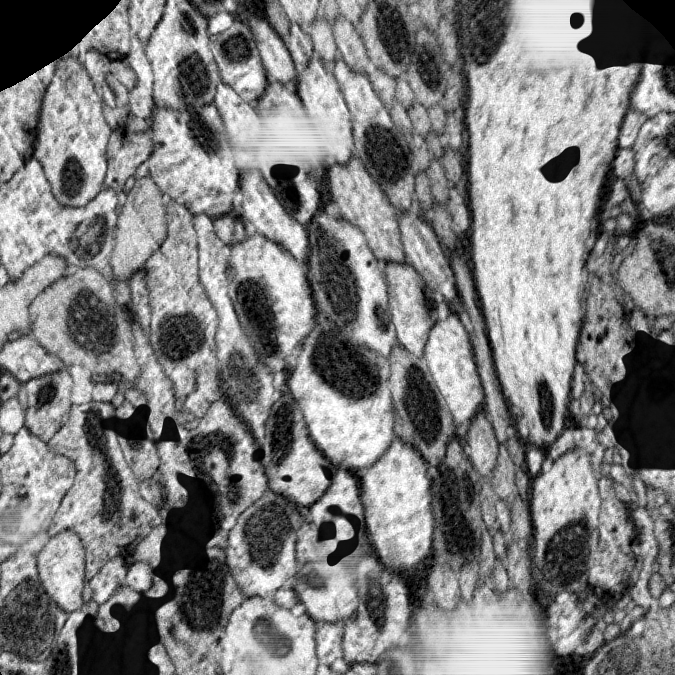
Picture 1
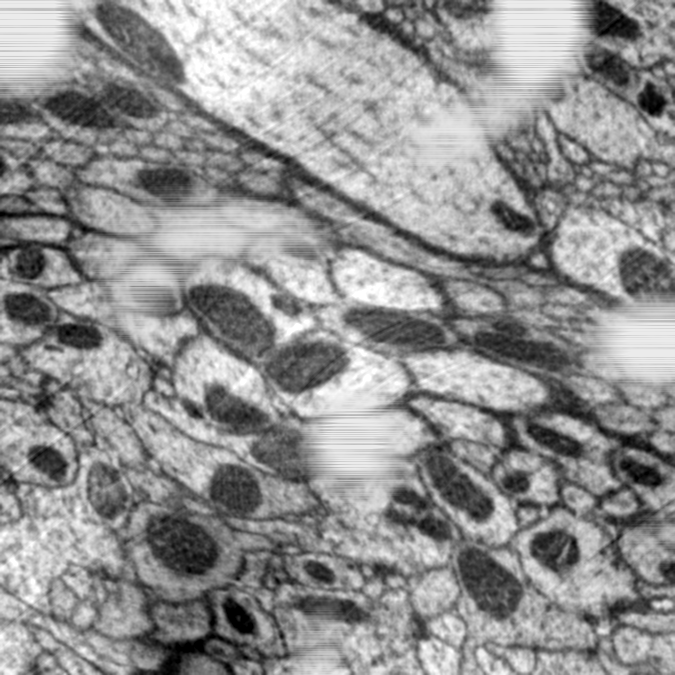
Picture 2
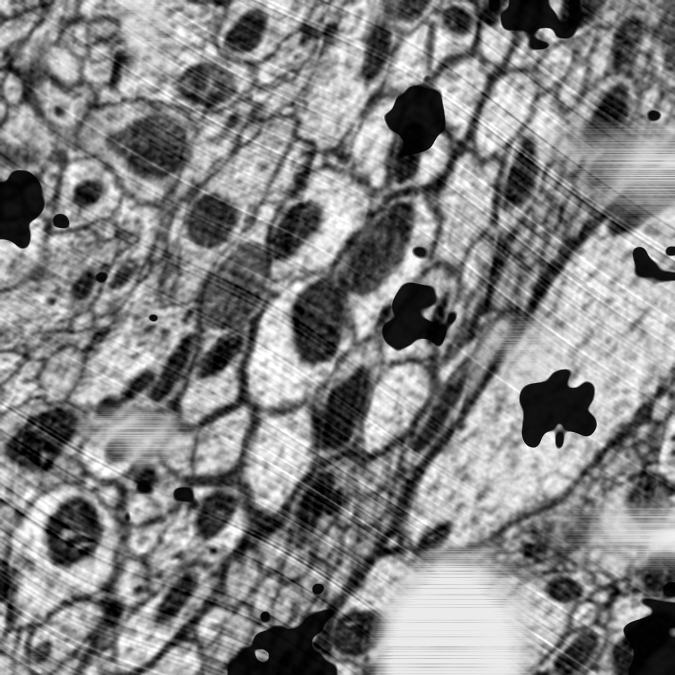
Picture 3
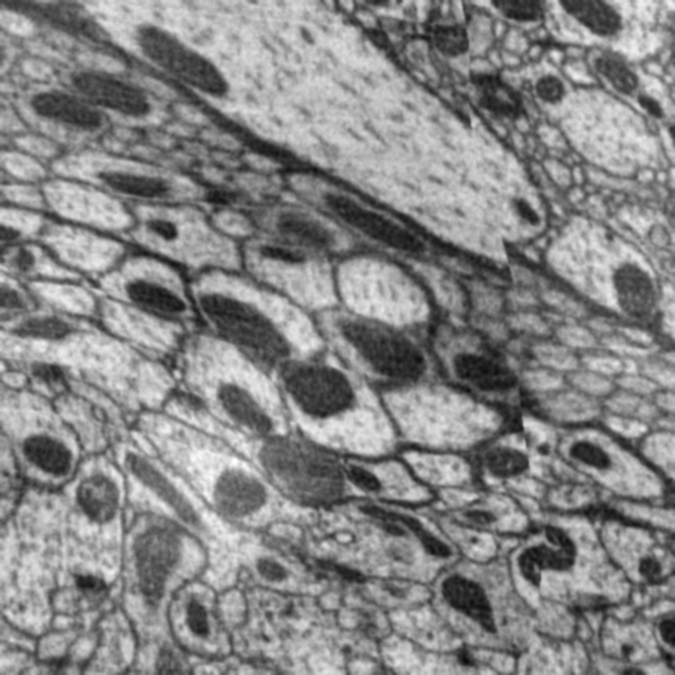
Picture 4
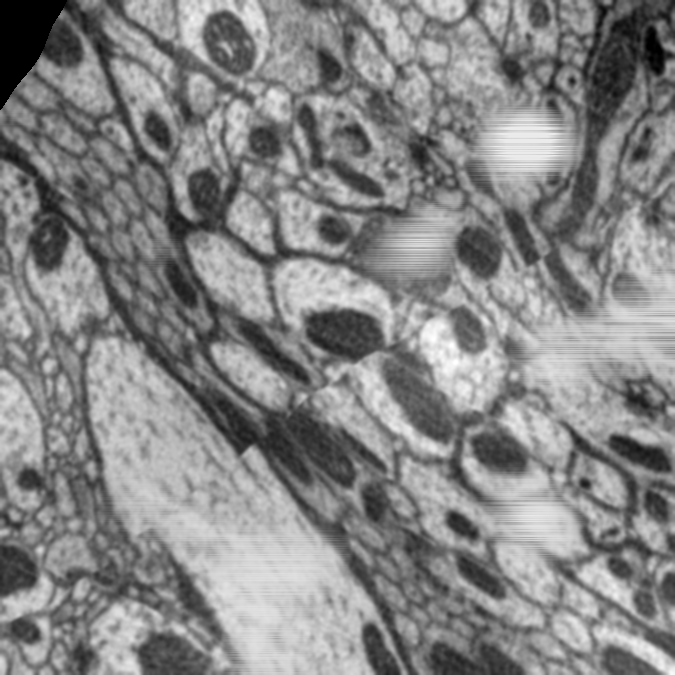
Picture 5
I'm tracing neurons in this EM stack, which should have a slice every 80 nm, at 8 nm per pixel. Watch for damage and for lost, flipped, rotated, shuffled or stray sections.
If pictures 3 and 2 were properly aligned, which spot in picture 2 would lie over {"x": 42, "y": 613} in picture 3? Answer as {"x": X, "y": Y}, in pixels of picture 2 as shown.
{"x": 627, "y": 578}

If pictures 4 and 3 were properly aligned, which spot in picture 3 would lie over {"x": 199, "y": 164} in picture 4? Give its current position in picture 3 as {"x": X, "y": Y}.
{"x": 538, "y": 213}

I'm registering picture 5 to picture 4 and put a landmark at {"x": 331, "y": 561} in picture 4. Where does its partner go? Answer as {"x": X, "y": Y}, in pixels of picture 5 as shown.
{"x": 417, "y": 157}

